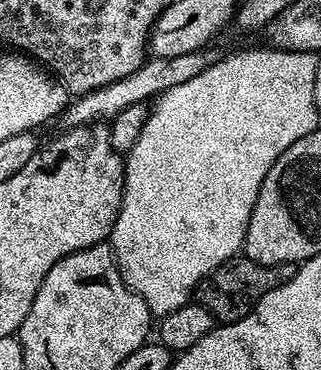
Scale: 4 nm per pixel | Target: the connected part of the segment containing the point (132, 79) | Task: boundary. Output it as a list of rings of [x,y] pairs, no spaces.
[[[208,46],[189,54],[177,54],[177,58],[151,56],[144,60],[142,66],[137,70],[133,70],[133,74],[129,74],[117,82],[109,82],[109,86],[101,86],[97,90],[86,92],[83,96],[74,97],[61,113],[62,127],[69,129],[82,124],[109,122],[114,116],[121,114],[121,110],[134,104],[150,101],[152,98],[158,97],[159,93],[168,92],[173,86],[181,86],[181,82],[189,82],[189,78],[197,78],[197,74],[201,74],[201,70],[213,66],[220,59],[221,52],[218,52],[215,46]]]

